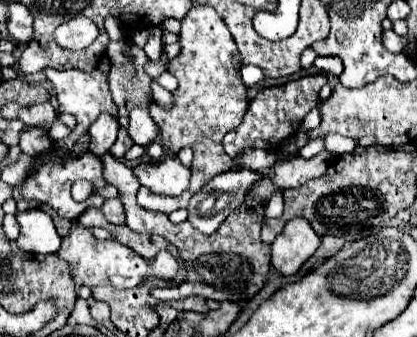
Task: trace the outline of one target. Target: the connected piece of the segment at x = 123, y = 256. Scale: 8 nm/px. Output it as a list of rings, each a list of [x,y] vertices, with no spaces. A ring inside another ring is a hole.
[[[73,222],[71,232],[63,238],[63,244],[57,252],[57,256],[63,256],[71,264],[71,274],[75,284],[79,286],[113,286],[119,290],[125,288],[137,288],[145,284],[149,278],[163,278],[163,280],[173,280],[179,272],[179,262],[167,252],[161,250],[153,260],[145,260],[131,248],[119,244],[115,238],[109,240],[97,240],[89,228],[85,228],[81,222]]]

